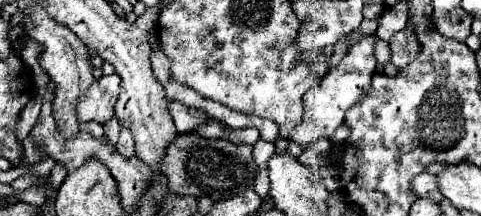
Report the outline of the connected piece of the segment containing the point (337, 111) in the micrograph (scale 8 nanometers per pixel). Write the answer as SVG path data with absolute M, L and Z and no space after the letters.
M368 35L360 43L352 45L350 51L348 51L348 55L338 63L338 67L332 67L326 73L326 77L304 95L304 119L292 131L290 141L298 143L298 145L302 145L306 149L308 145L316 143L320 137L326 137L326 139L332 137L332 133L342 125L346 111L362 95L366 95L368 89L370 89L370 79L372 79L372 75L376 71L374 41L376 41L376 35Z

